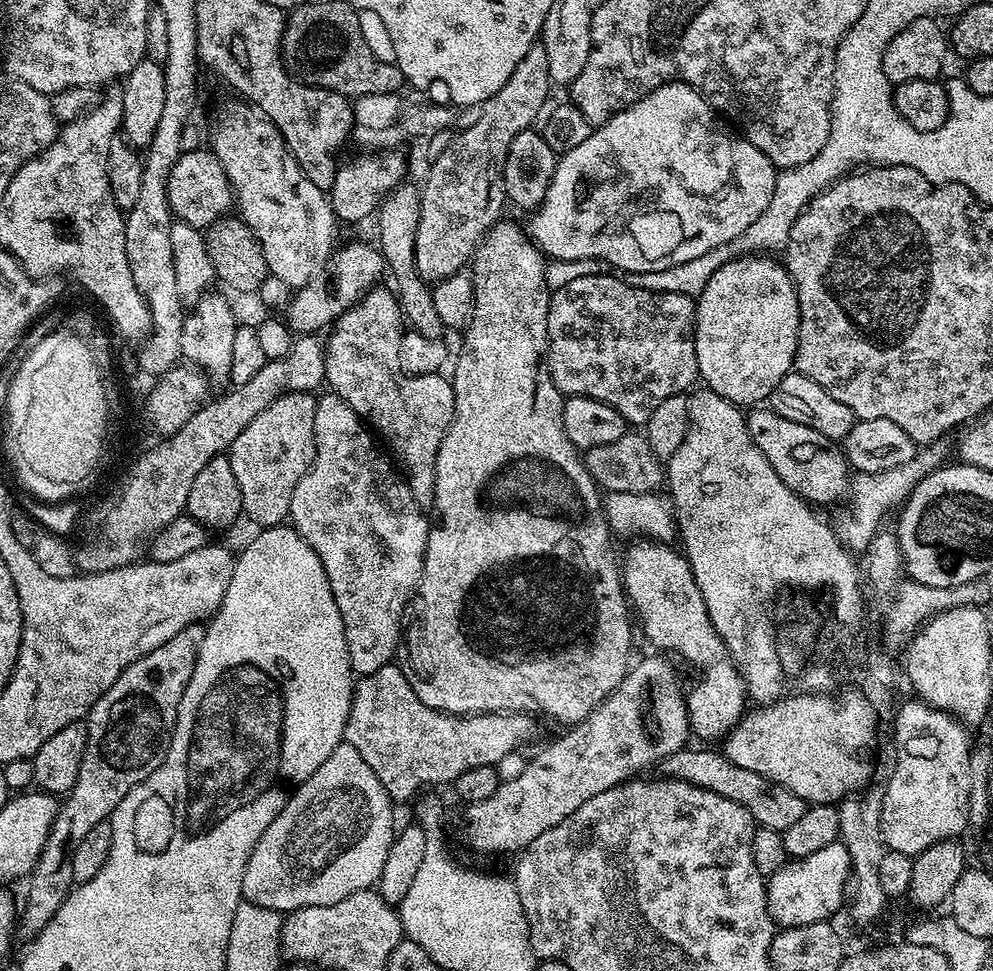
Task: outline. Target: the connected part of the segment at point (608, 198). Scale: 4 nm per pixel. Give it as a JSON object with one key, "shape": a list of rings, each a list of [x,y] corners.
{"shape":[[[673,82],[658,86],[653,92],[647,92],[640,100],[635,100],[633,104],[610,117],[606,123],[593,127],[590,138],[586,138],[586,142],[574,146],[574,150],[563,153],[557,159],[550,190],[546,190],[546,198],[540,207],[531,213],[532,221],[526,224],[526,228],[535,240],[537,248],[544,253],[545,257],[553,261],[596,259],[603,261],[605,265],[613,264],[614,267],[621,268],[621,270],[616,269],[621,273],[637,274],[665,270],[666,267],[674,266],[676,263],[688,262],[700,254],[706,254],[708,250],[721,245],[722,242],[729,242],[732,238],[743,236],[744,231],[754,222],[754,218],[758,218],[758,214],[766,210],[774,194],[778,169],[766,154],[762,154],[762,150],[758,150],[758,146],[754,146],[735,131],[727,132],[720,123],[722,120],[716,109],[704,99],[697,88],[691,88],[689,84]]]}

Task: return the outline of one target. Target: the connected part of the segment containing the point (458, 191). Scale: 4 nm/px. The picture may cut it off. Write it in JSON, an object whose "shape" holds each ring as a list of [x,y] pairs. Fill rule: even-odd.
{"shape":[[[537,42],[526,50],[522,62],[514,66],[514,74],[506,78],[506,86],[498,90],[490,99],[480,105],[478,122],[469,129],[459,130],[449,139],[448,145],[431,161],[428,177],[420,188],[420,217],[414,242],[414,262],[420,277],[426,282],[447,280],[454,273],[461,271],[471,261],[476,248],[484,235],[491,230],[493,224],[501,219],[500,212],[506,205],[504,195],[504,167],[506,154],[510,150],[510,142],[518,138],[518,134],[529,131],[534,125],[542,102],[546,102],[554,92],[550,78],[550,65],[546,62],[546,50],[543,43]]]}

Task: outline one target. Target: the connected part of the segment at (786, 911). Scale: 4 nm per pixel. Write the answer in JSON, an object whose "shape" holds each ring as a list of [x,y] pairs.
{"shape":[[[837,842],[824,849],[816,851],[815,854],[806,854],[801,860],[789,859],[772,876],[767,877],[766,889],[768,895],[768,913],[772,916],[773,925],[780,928],[797,928],[807,924],[819,924],[831,921],[832,915],[840,908],[844,900],[844,887],[849,887],[852,871],[852,855],[843,842]]]}

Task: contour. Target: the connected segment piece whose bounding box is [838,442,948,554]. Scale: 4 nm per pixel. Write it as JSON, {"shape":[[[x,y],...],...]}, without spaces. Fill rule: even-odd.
{"shape":[[[937,442],[921,447],[916,457],[897,468],[882,470],[881,472],[856,472],[850,480],[850,497],[852,496],[852,516],[844,516],[838,524],[838,535],[841,544],[853,554],[864,554],[872,545],[872,539],[881,531],[884,515],[893,508],[899,509],[907,500],[913,486],[923,476],[928,476],[935,468],[945,463],[944,455],[947,454],[947,443]]]}

